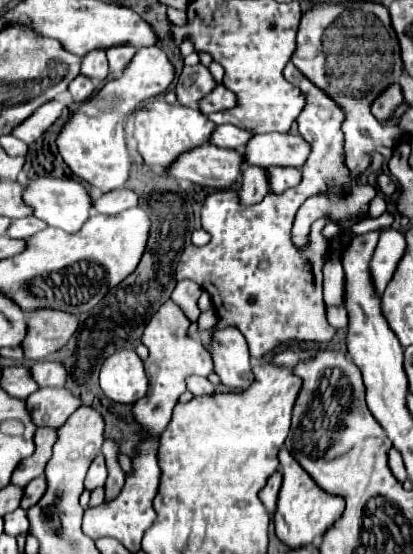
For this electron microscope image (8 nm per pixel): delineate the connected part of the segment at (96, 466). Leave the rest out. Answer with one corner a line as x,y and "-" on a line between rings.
98,454
96,460
92,462
90,470
88,470
88,476
86,476
86,488
88,490
94,490
98,486
104,486
106,482
106,464
104,464
104,456

